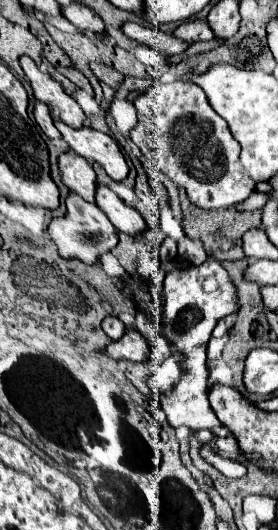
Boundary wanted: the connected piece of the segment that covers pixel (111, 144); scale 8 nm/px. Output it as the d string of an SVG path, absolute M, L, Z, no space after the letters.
M56 122L56 128L68 142L70 150L86 160L90 158L92 162L98 162L112 180L124 180L128 176L128 164L114 138L110 138L108 134L88 126L74 130L64 122Z

